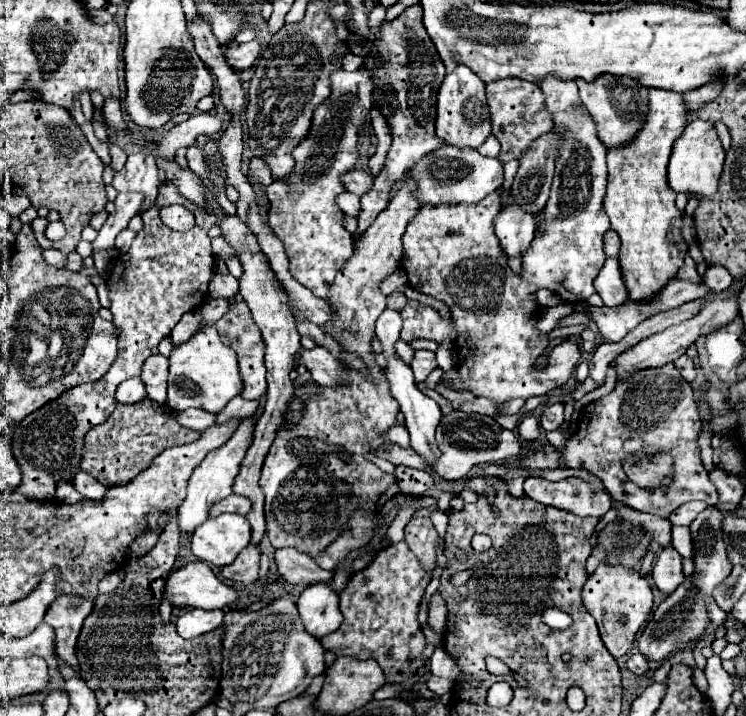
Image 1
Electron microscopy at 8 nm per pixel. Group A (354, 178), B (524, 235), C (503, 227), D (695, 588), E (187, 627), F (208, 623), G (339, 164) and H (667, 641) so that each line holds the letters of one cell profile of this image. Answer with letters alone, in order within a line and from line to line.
A
B C
D H
E F
G

